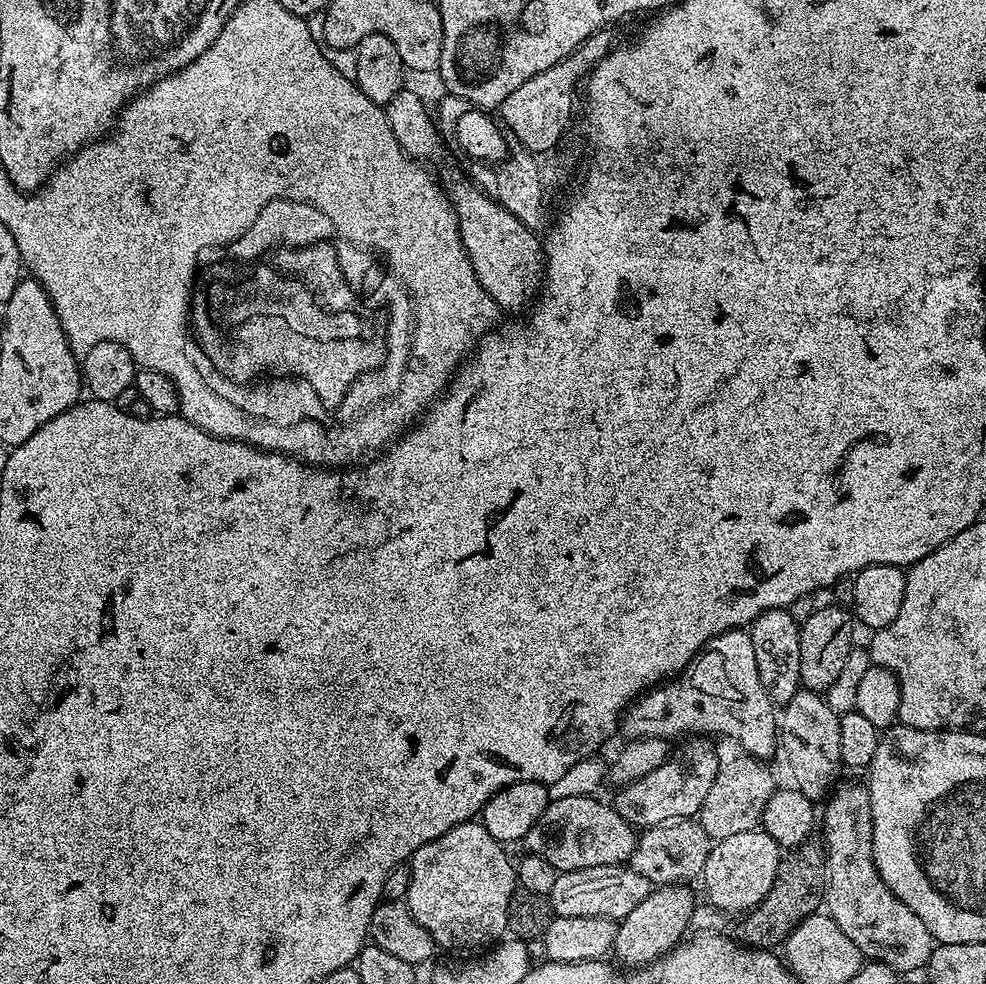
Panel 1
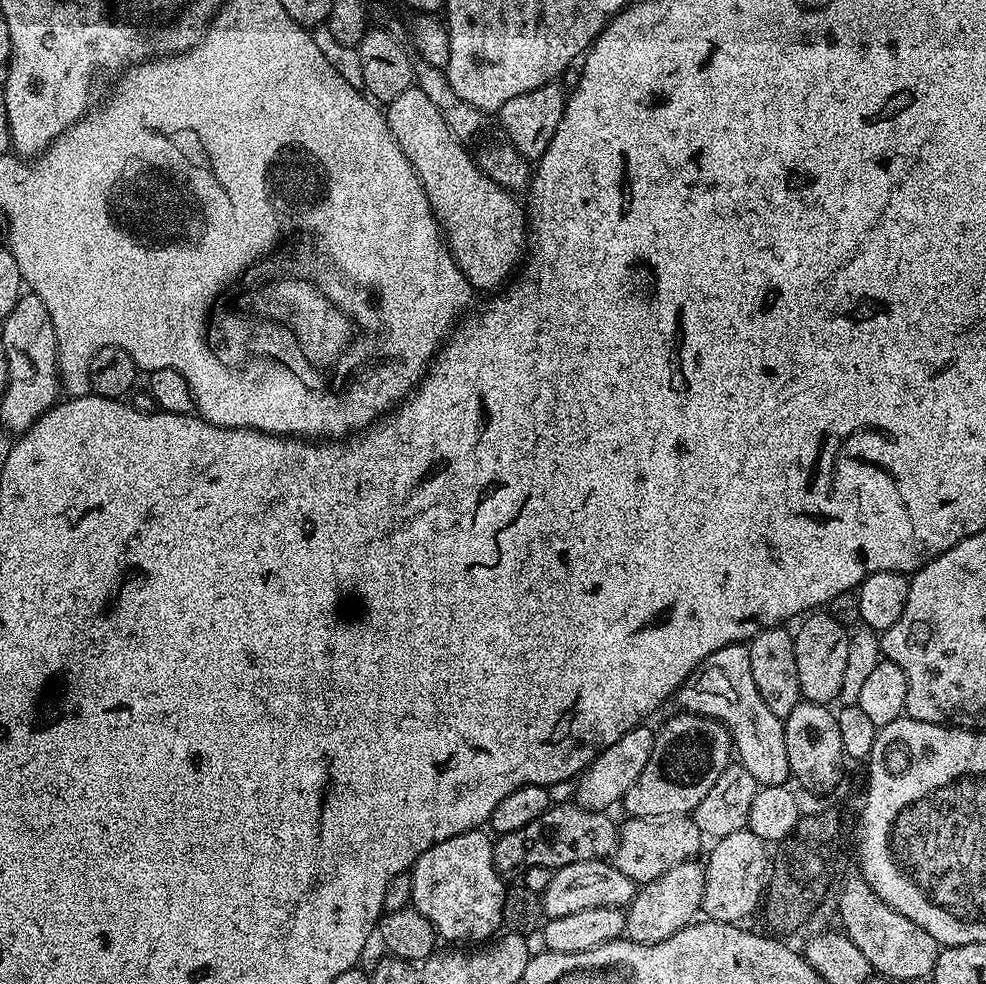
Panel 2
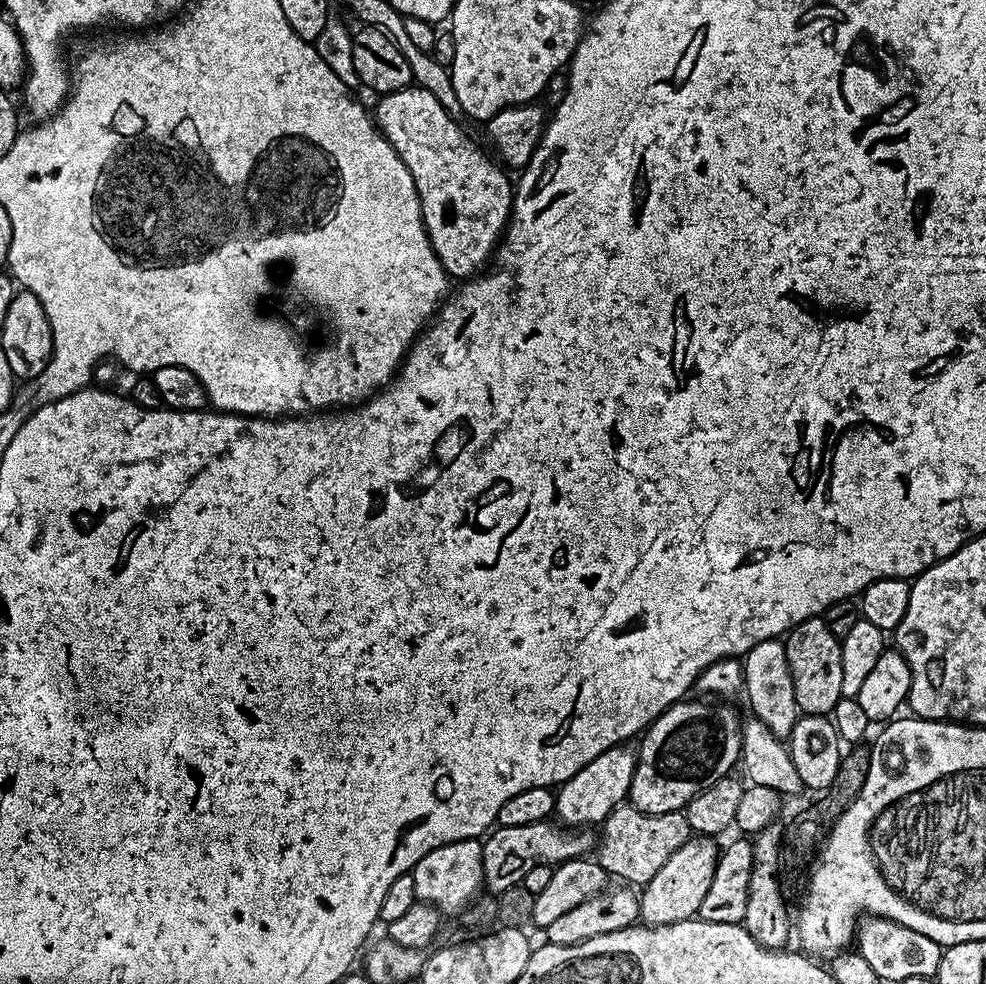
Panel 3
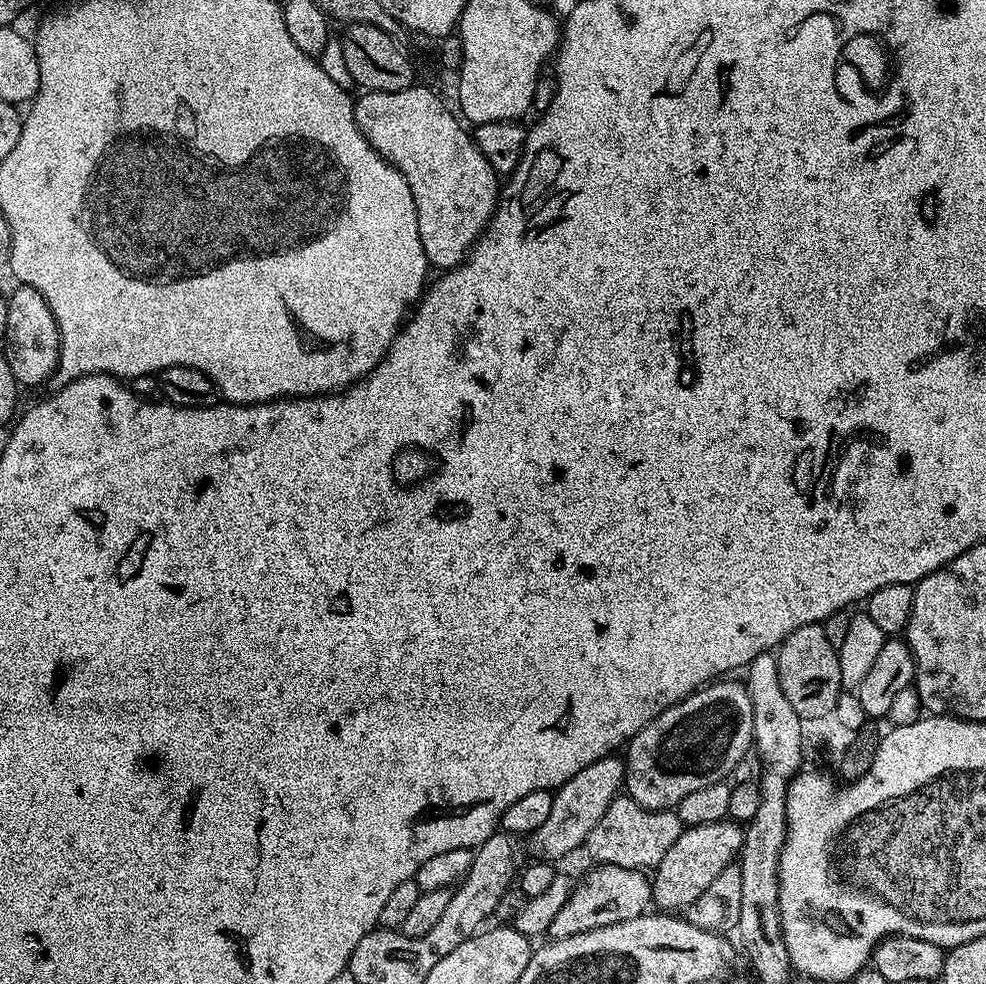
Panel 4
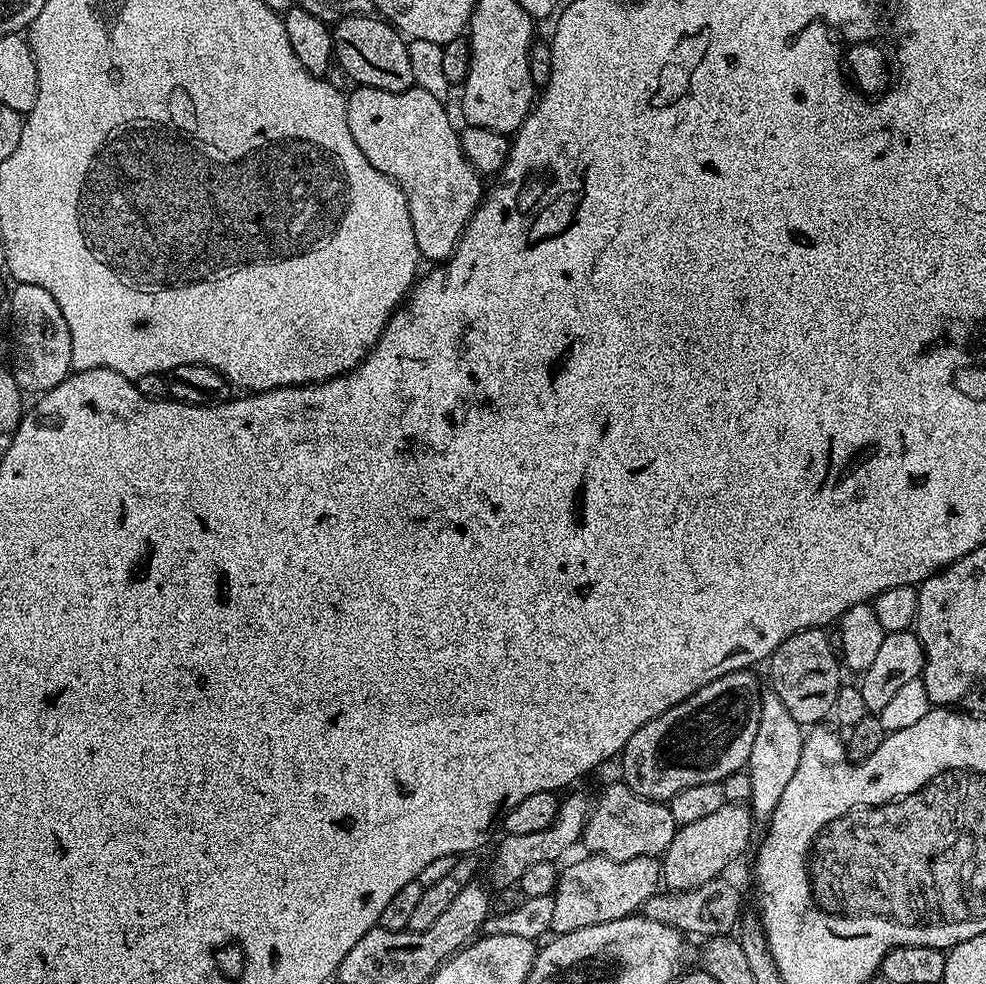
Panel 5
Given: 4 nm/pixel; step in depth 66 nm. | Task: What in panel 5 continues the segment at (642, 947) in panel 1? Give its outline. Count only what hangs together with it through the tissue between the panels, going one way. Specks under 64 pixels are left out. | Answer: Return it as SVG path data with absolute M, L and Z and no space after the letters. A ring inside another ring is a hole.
M724 803L714 814L706 814L706 818L698 818L698 822L690 822L677 827L674 838L670 846L662 854L662 880L671 891L685 892L694 890L706 882L723 877L724 872L744 851L748 848L748 843L752 840L752 828L754 821L751 807L742 804Z

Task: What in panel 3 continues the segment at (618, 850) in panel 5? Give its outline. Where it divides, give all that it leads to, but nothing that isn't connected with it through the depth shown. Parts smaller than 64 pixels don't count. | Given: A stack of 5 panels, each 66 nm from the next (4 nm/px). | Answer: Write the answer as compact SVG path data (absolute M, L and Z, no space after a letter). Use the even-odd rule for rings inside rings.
M625 802L615 808L598 828L598 847L595 859L608 872L628 886L643 886L666 866L670 854L690 838L690 829L683 811L670 814L646 814Z

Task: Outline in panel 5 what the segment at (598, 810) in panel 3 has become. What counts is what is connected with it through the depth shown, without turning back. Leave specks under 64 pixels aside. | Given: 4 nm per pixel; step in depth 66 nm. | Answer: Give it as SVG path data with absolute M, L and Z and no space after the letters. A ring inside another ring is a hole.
M569 791L568 797L560 800L560 811L556 814L556 821L546 830L536 830L534 834L505 835L504 841L497 846L496 865L492 868L493 889L513 887L522 878L522 873L538 862L556 864L559 856L564 856L575 844L581 843L584 827L588 821L590 800L580 792Z

